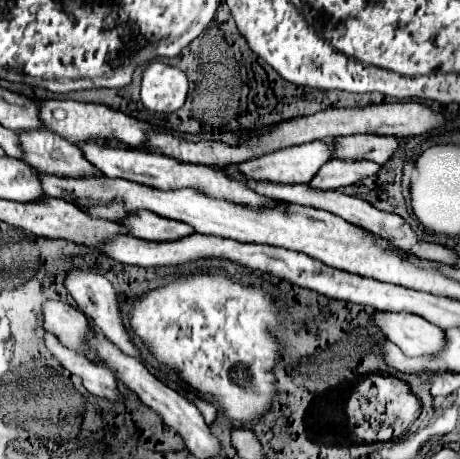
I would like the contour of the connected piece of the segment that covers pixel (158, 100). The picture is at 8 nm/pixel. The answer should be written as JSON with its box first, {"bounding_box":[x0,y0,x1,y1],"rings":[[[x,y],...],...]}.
{"bounding_box":[142,62,188,112],"rings":[[[152,62],[142,76],[142,104],[152,112],[176,112],[188,94],[188,78],[178,68]]]}

